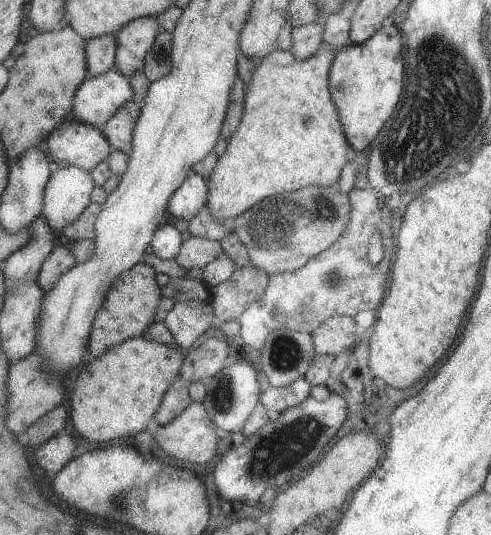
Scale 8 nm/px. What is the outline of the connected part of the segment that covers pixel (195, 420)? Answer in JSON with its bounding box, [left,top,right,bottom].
[148,402,218,464]

